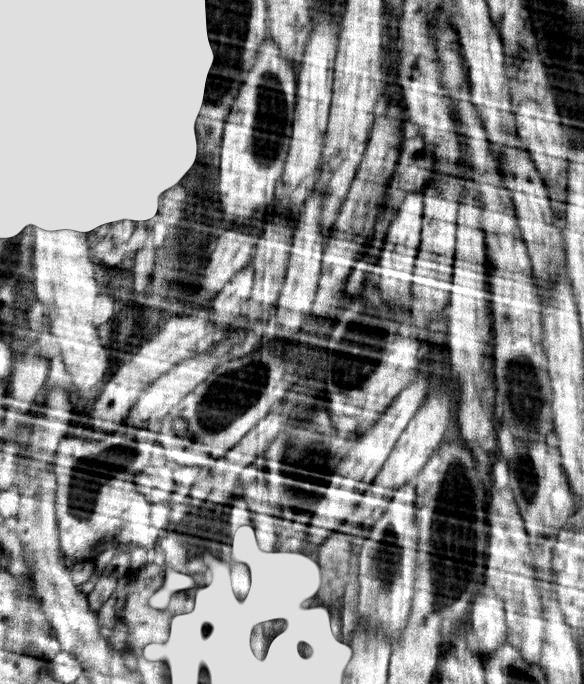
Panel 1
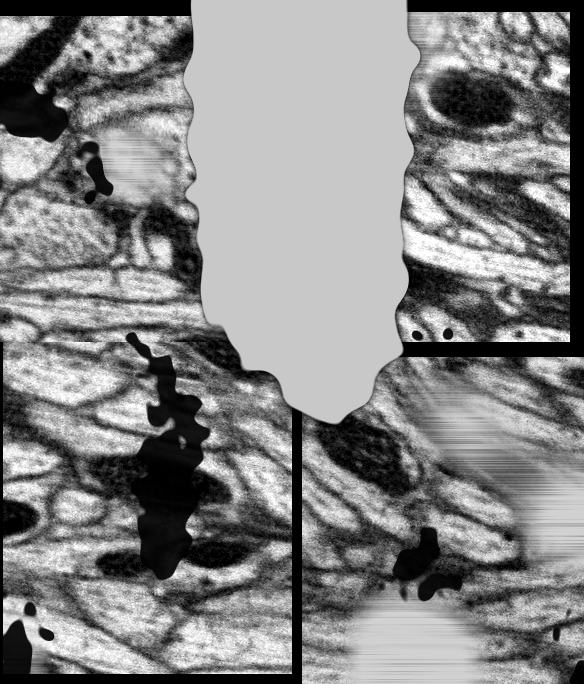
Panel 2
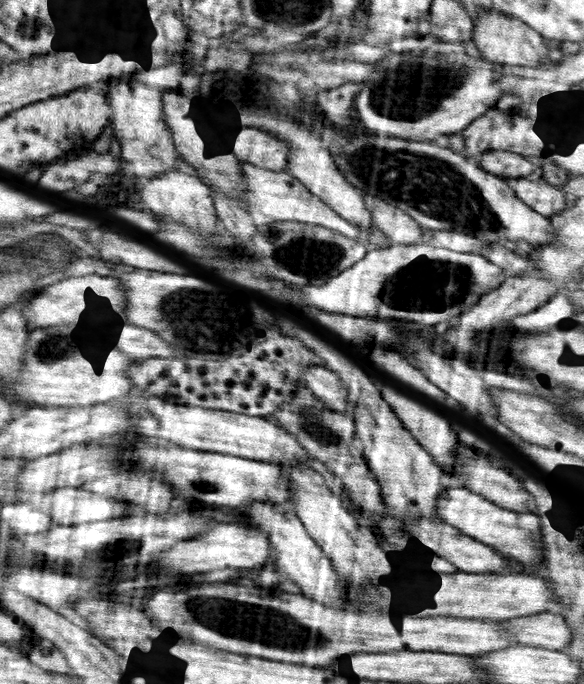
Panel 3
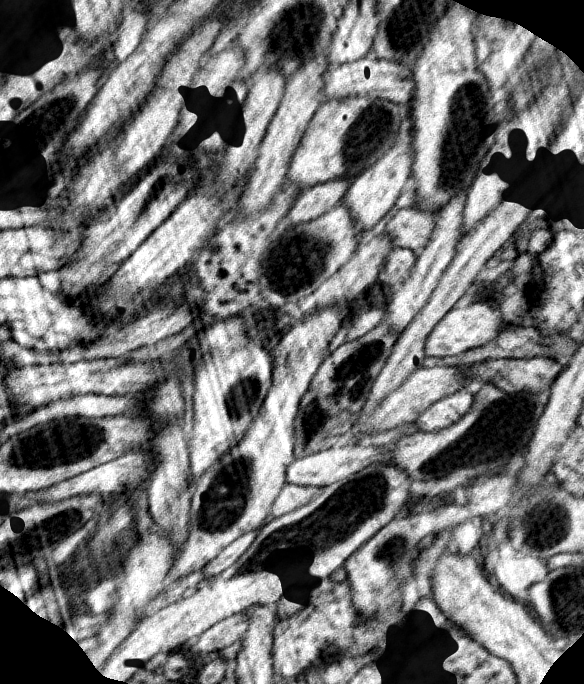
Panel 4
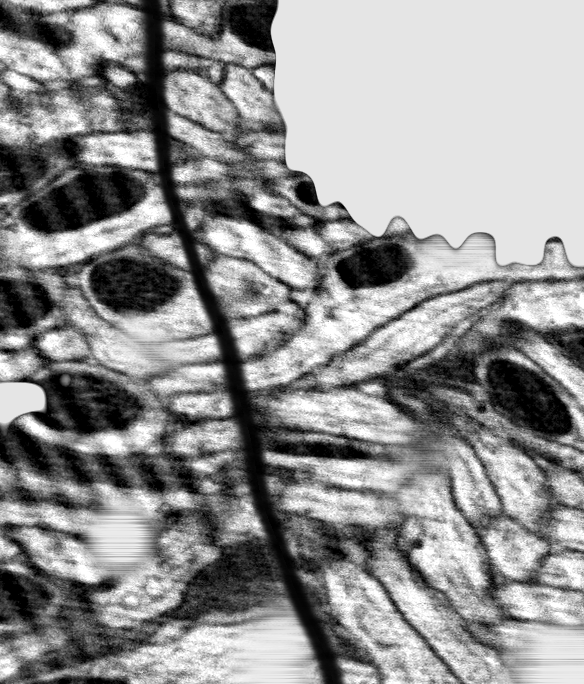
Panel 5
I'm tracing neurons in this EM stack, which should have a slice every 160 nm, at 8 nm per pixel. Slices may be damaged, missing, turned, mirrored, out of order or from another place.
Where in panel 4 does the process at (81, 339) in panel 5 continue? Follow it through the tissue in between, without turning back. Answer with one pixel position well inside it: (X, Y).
(353, 34)

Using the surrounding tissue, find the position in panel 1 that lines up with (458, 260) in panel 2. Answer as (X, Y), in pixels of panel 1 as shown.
(169, 239)

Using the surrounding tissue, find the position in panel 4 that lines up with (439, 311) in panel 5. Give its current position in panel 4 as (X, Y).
(171, 423)

